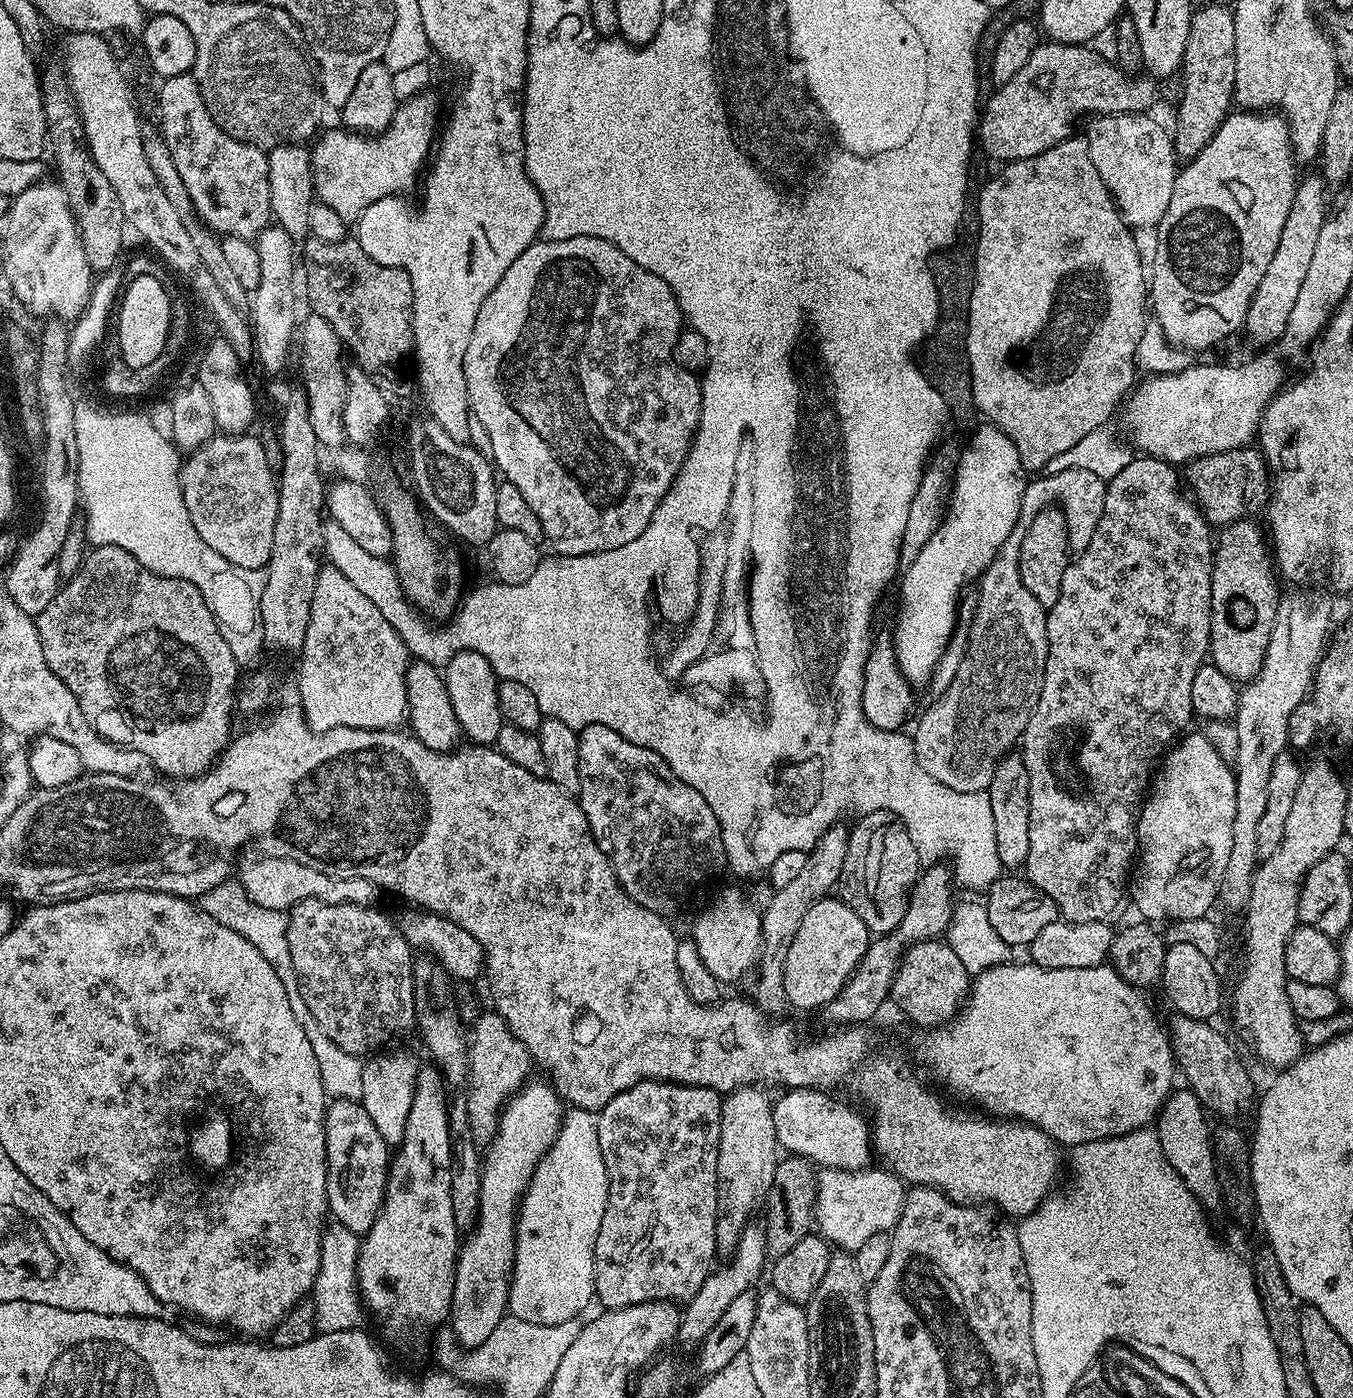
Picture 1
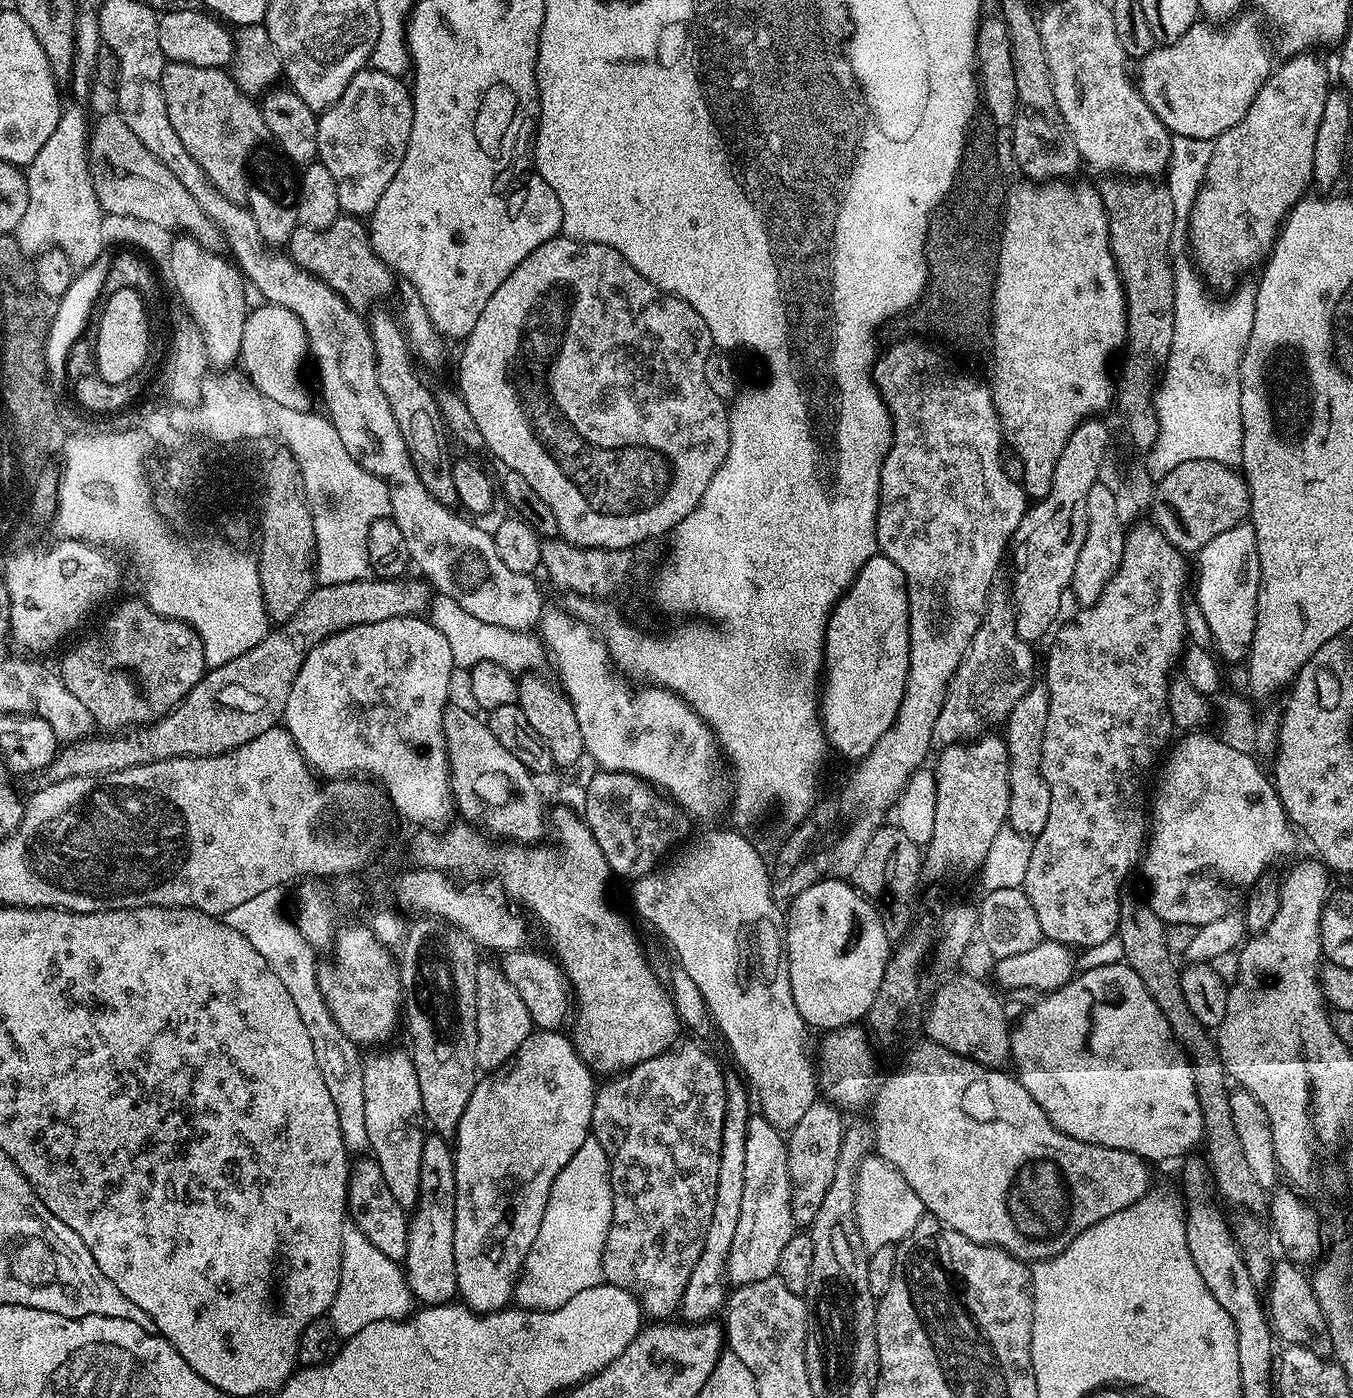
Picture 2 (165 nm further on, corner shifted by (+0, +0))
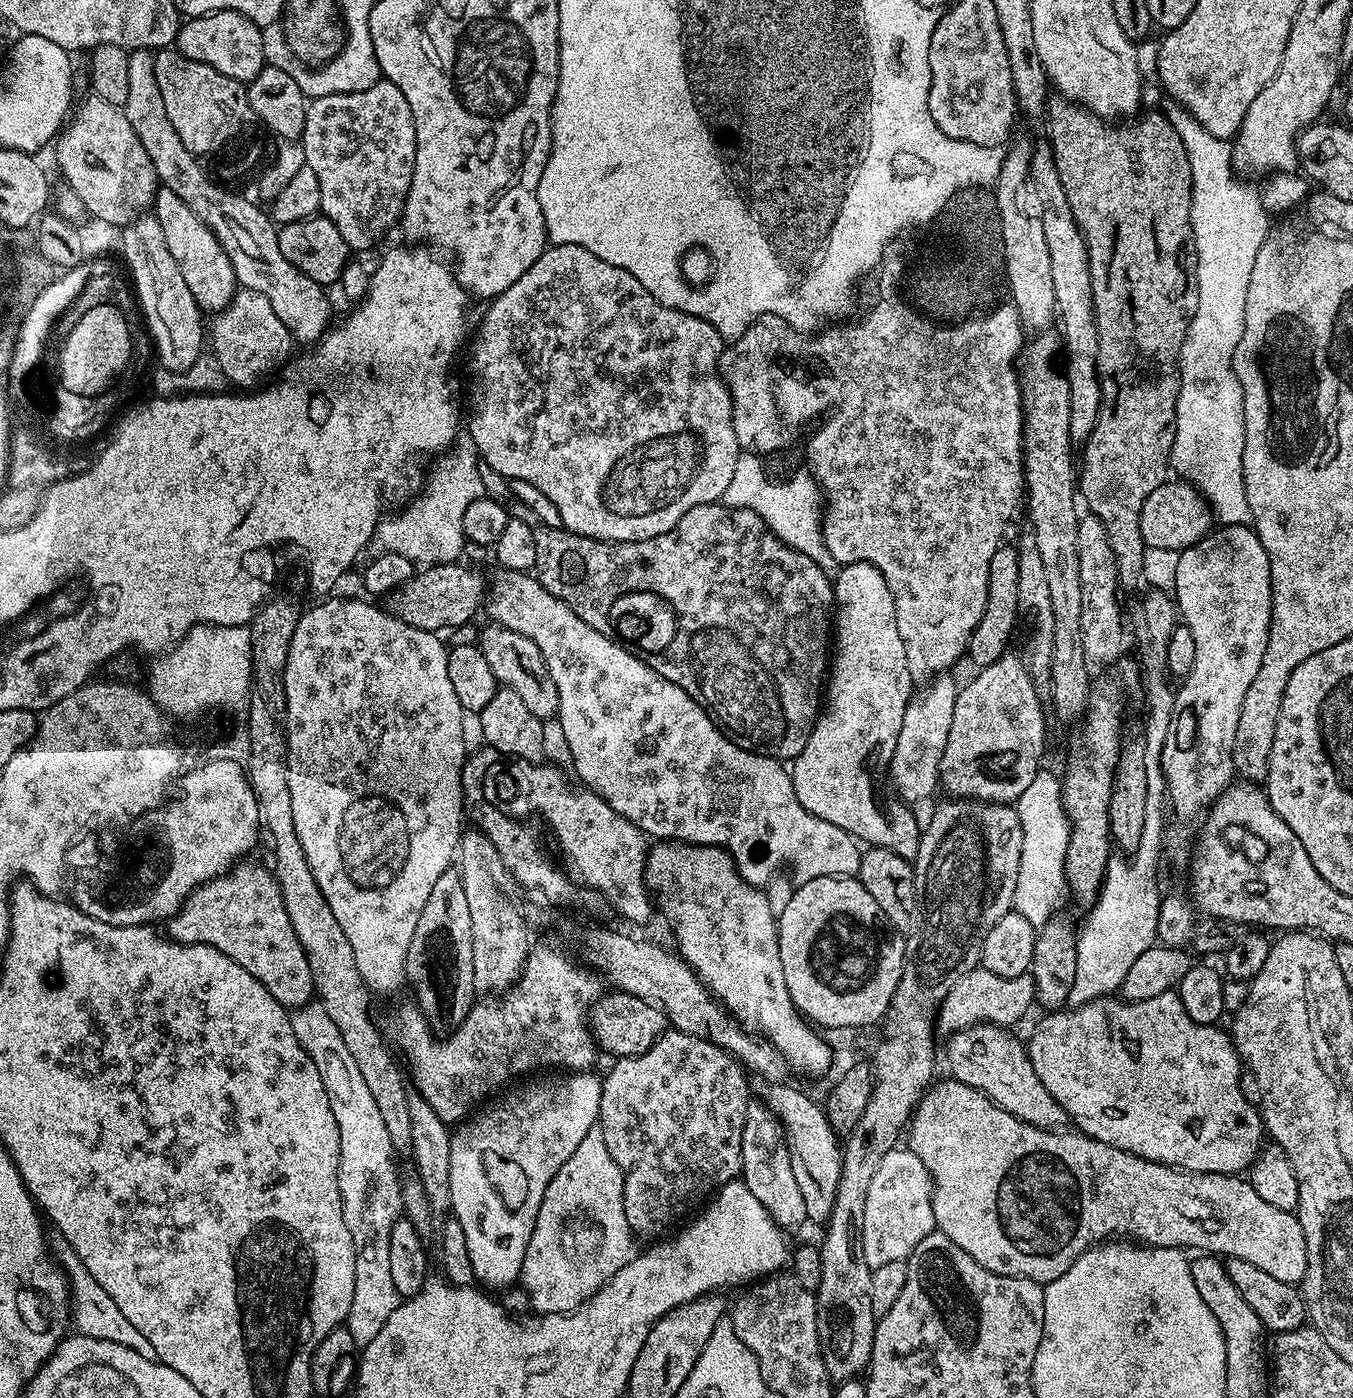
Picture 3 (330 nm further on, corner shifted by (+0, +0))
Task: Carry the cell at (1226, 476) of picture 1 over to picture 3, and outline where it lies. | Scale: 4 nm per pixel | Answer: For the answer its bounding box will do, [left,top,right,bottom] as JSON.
[1139,480,1213,552]

